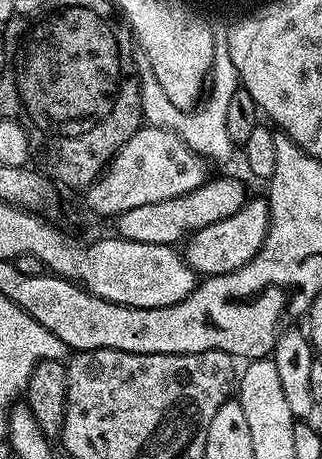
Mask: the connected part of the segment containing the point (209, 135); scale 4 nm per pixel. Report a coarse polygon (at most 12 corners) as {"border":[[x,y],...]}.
{"border":[[155,83],[141,84],[140,112],[209,163],[238,146],[226,128],[237,86],[212,85],[195,109],[179,109]]}

